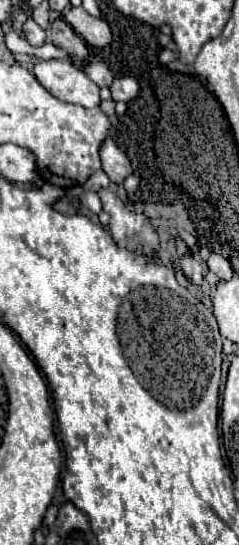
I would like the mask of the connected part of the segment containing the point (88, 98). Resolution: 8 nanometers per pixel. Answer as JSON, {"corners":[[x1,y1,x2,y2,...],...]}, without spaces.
{"corners":[[42,61,34,67,34,75,60,101,82,107,100,105,100,89,70,61]]}

